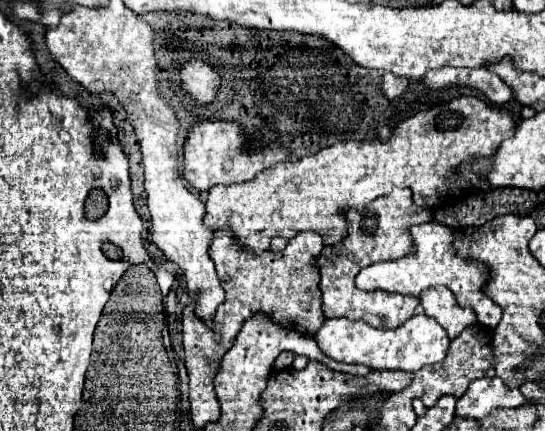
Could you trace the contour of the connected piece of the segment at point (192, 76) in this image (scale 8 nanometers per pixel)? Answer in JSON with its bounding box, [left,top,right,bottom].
[180,61,220,105]

